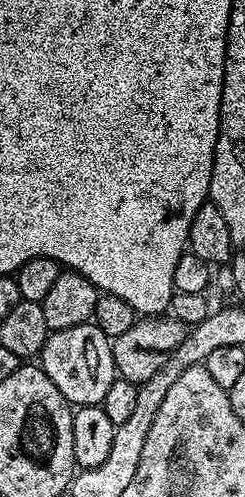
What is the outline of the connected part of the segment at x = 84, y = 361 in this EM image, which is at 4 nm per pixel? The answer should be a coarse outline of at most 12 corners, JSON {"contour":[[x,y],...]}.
{"contour":[[93,322],[52,331],[41,367],[72,406],[117,378]]}

